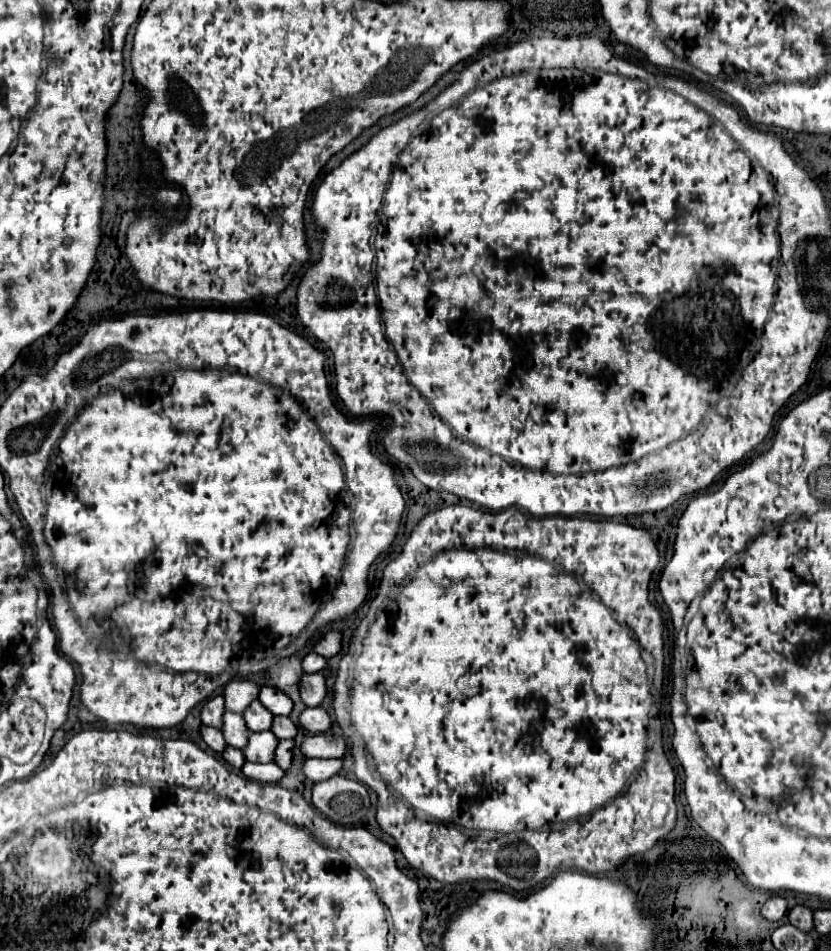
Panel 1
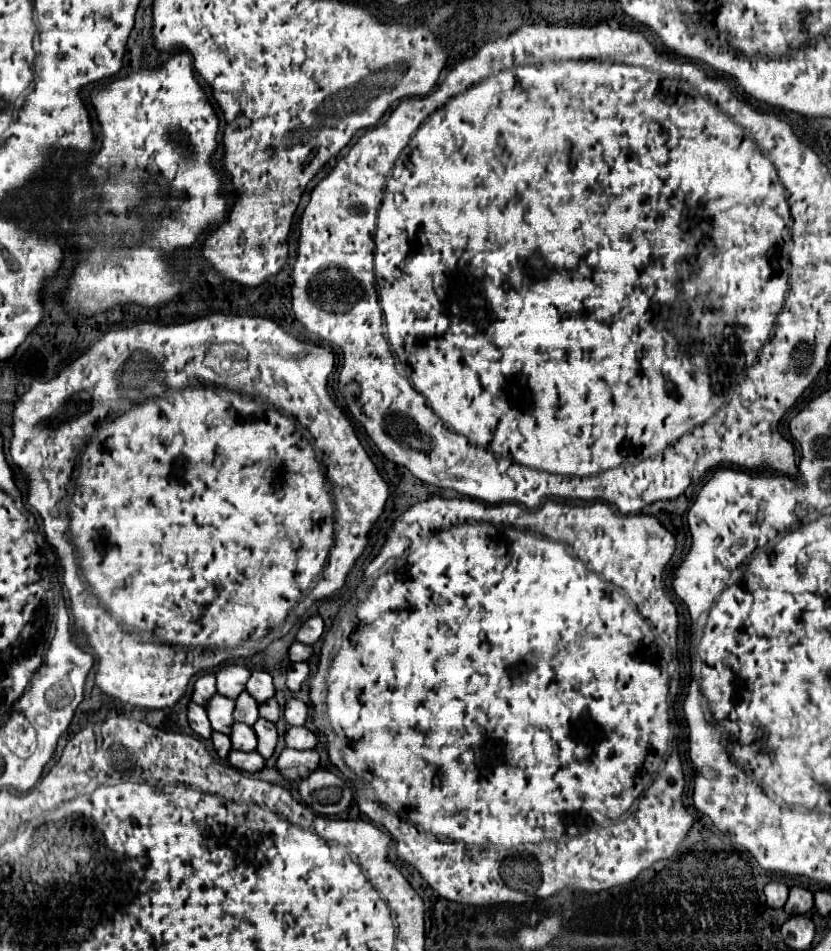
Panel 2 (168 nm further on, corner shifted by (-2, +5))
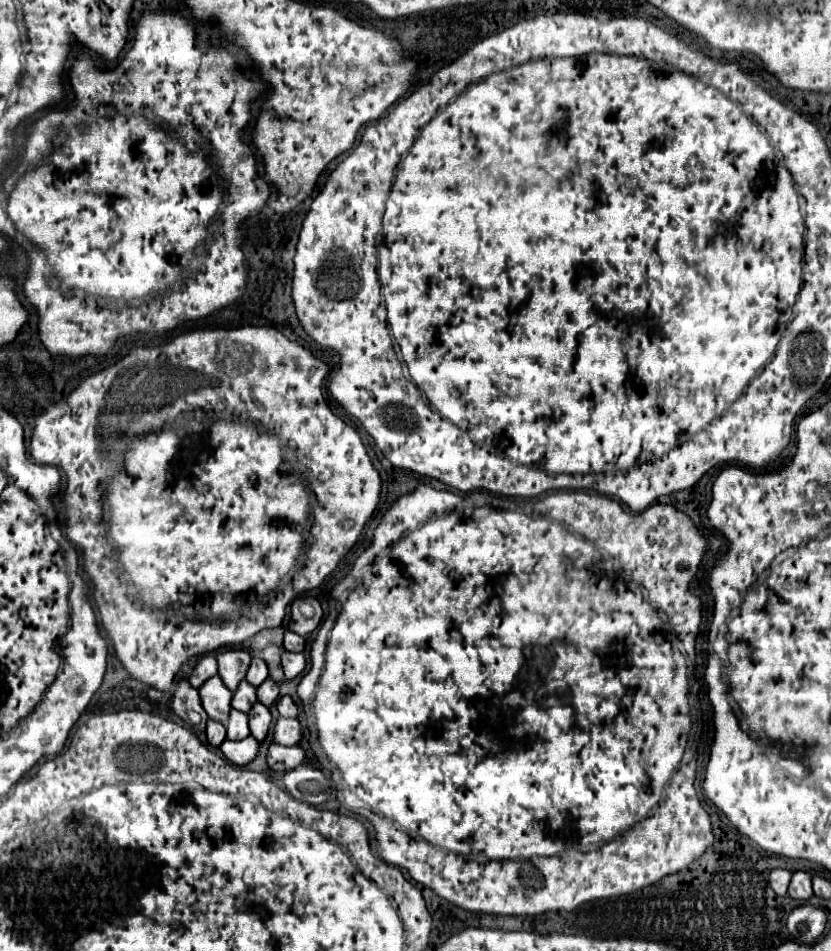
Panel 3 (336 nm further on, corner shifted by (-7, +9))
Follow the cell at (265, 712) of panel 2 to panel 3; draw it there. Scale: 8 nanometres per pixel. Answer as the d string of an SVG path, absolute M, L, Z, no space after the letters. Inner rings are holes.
M268 678L264 684L260 684L260 688L256 688L258 690L258 702L260 704L264 704L266 708L270 708L276 700L278 700L278 684L272 680L272 678Z

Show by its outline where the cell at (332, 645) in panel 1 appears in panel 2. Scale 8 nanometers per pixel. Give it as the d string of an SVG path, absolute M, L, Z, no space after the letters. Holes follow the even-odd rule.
M311 616L307 622L301 624L301 628L297 630L297 640L303 644L315 644L323 634L323 620L319 616Z

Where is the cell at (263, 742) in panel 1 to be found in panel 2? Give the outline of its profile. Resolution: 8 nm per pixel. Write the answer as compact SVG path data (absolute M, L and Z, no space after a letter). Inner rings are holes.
M235 722L233 728L231 728L229 738L231 738L231 748L233 748L233 750L255 752L255 744L257 744L257 740L255 740L255 732L253 732L251 726Z

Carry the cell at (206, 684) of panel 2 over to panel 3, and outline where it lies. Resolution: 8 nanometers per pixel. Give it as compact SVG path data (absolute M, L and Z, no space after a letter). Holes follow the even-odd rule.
M208 654L208 656L202 656L190 676L190 684L198 690L206 680L210 680L212 676L218 674L218 664L216 664L216 656L214 654Z

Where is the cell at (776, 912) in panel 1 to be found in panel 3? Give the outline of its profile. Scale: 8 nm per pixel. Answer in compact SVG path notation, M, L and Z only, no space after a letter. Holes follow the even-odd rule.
M776 868L770 872L770 886L778 896L786 896L788 884L790 884L790 872L788 870Z

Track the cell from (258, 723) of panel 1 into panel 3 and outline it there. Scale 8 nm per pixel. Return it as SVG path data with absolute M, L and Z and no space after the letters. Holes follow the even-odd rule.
M246 680L238 686L234 698L232 698L232 708L240 712L250 712L252 704L256 704L256 688L252 688Z

